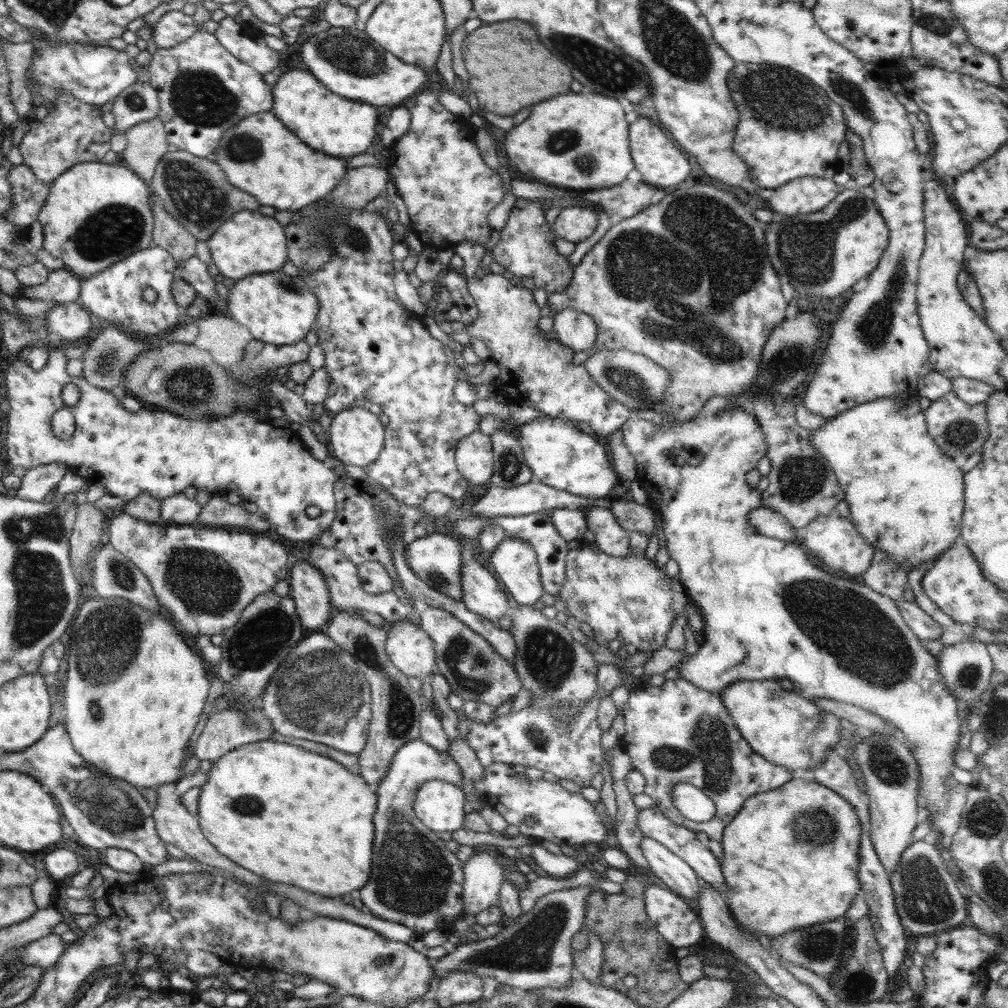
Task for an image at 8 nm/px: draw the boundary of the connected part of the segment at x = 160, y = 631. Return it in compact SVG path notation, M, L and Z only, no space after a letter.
M96 597L84 602L75 613L71 622L71 633L68 644L68 671L66 672L65 694L66 702L61 704L65 707L64 728L68 731L74 750L84 760L93 764L96 770L107 775L128 781L132 786L139 788L156 788L161 784L176 783L184 776L184 763L188 757L190 736L194 732L200 714L204 710L206 697L211 686L206 677L203 658L192 651L186 644L180 631L178 631L168 619L161 614L150 612L140 608L137 604L125 598L102 598Z

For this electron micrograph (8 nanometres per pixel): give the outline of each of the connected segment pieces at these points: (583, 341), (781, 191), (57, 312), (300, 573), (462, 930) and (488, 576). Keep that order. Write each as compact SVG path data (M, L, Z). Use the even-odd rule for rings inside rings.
M567 308L553 316L553 323L554 337L573 351L595 348L598 327L588 314Z
M798 177L780 185L768 200L776 216L796 216L823 210L836 195L844 190L833 179L820 177Z
M79 302L59 303L46 314L47 330L61 336L63 340L84 338L92 332L90 312Z
M301 560L290 570L289 595L295 602L302 628L317 630L329 622L334 612L324 575L310 562Z
M483 849L477 850L464 863L463 904L460 920L454 922L454 935L465 939L466 930L476 924L476 915L497 904L502 881L503 867Z
M466 561L460 575L461 601L468 610L492 622L497 622L508 612L508 596L500 587L497 578L484 566L477 561Z

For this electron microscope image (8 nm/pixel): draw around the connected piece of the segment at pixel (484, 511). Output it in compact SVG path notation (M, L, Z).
M532 478L530 481L512 486L510 488L500 488L499 486L490 487L488 492L476 502L472 507L472 512L477 517L486 519L490 522L491 518L503 516L524 516L532 513L548 511L549 509L567 509L584 511L586 507L594 507L598 499L586 499L569 494L565 491L557 490L557 488L548 486L538 479Z

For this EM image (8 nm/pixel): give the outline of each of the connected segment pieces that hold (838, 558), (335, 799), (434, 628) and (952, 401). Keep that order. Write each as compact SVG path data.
M837 513L828 516L820 515L810 522L808 526L805 526L800 533L799 544L808 552L812 552L819 561L822 561L822 564L825 564L828 568L833 568L836 572L841 570L850 575L851 578L859 579L872 564L873 556L876 552L875 548L857 533L853 522Z
M260 740L251 742L238 748L233 748L230 752L221 756L218 760L212 762L207 781L202 785L199 801L198 816L199 825L202 834L220 851L225 857L232 859L236 864L243 866L245 869L252 870L258 876L264 876L272 882L282 882L282 884L292 884L292 886L300 886L308 892L314 894L324 894L324 896L342 896L342 894L350 894L352 890L362 888L368 878L370 878L370 860L372 860L372 840L374 840L374 824L372 824L372 816L377 808L377 796L368 788L368 783L362 784L363 778L348 772L344 766L340 766L339 762L330 760L327 756L321 754L312 754L306 752L302 748L290 746L290 744L282 744L270 740Z
M421 605L419 627L432 639L436 672L443 674L450 685L451 692L465 701L483 702L494 709L515 698L523 688L515 668L494 650L494 647L451 612L443 608Z
M952 391L947 392L938 400L931 401L930 406L923 410L928 436L944 452L944 455L950 456L952 459L960 456L970 457L984 445L990 436L986 409L984 402L970 406L960 400Z

